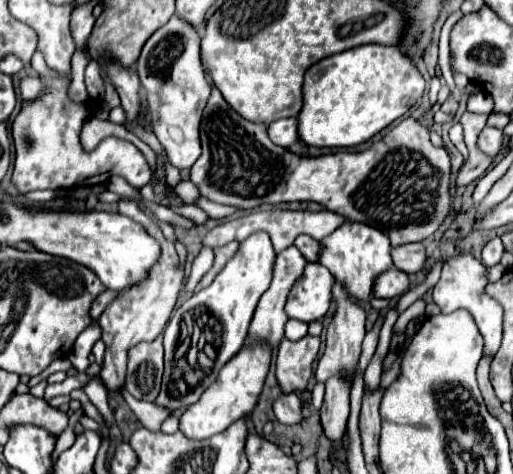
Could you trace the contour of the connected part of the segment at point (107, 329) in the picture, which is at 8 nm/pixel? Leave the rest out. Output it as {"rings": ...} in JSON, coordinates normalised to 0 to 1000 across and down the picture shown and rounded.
{"rings":[[[238,422],[234,430],[234,451],[257,460],[261,468],[269,468],[273,477],[281,477],[281,485],[312,515],[312,544],[308,553],[288,570],[285,591],[246,608],[242,616],[234,616],[199,658],[199,667],[187,675],[195,696],[199,696],[199,717],[207,726],[207,747],[203,747],[203,772],[199,772],[199,802],[207,810],[211,823],[230,823],[242,814],[242,793],[246,793],[246,751],[250,738],[257,730],[265,730],[277,717],[300,717],[308,705],[316,705],[343,637],[347,624],[359,608],[359,561],[351,557],[351,544],[339,527],[339,515],[327,511],[316,494],[316,485],[308,481],[308,473],[300,464],[292,464],[257,422]]]}

